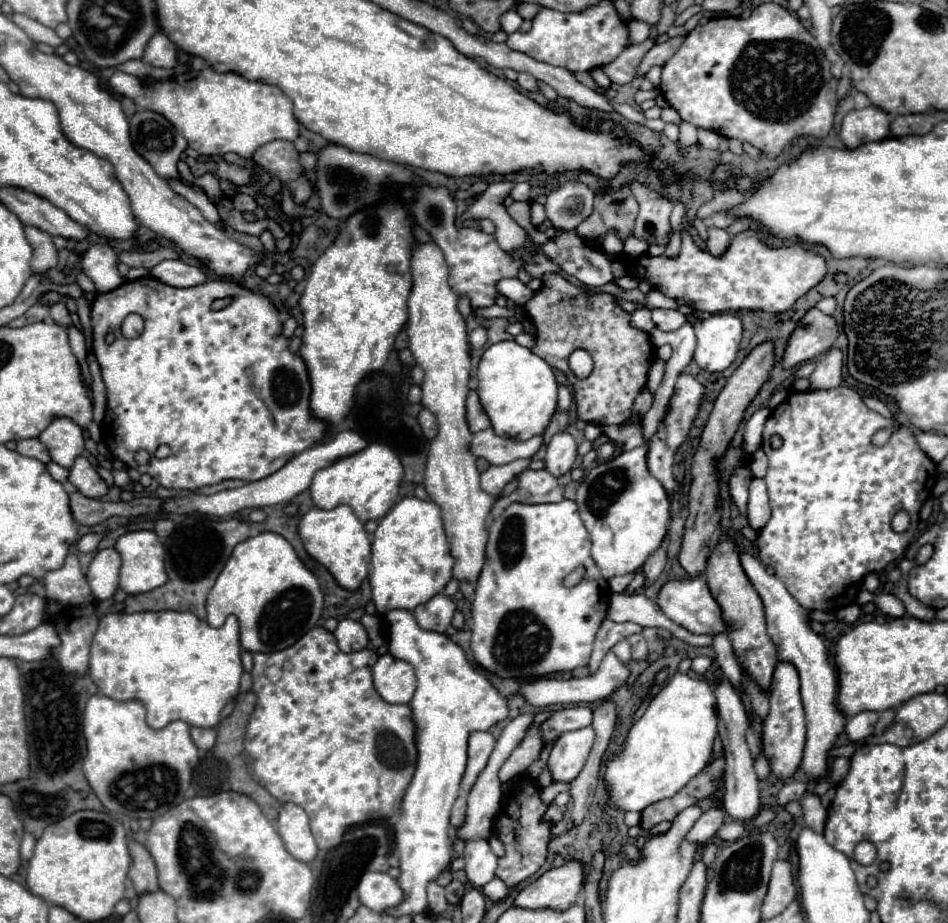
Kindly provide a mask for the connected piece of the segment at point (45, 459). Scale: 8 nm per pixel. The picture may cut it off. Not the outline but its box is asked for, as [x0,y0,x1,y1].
[17,438,51,464]

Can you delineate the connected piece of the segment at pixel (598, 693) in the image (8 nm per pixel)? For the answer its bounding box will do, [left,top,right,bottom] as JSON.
[521,652,629,708]

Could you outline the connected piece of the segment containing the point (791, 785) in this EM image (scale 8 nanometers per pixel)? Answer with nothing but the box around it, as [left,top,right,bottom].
[777,780,807,806]

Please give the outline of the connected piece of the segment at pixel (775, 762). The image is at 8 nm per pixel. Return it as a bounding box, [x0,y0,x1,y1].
[763,662,805,780]

